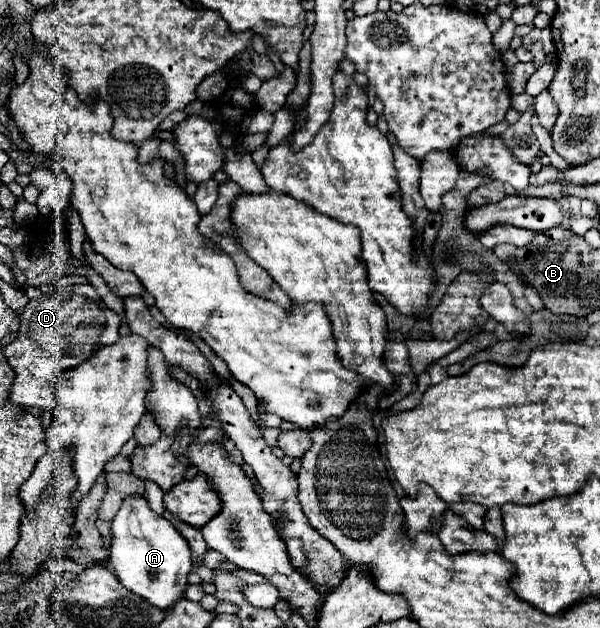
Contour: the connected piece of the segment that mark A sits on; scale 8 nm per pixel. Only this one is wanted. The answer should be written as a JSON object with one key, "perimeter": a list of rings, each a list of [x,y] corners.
{"perimeter":[[[126,496],[118,514],[112,520],[112,542],[110,542],[110,566],[122,586],[150,604],[168,610],[174,600],[182,598],[186,588],[186,576],[192,570],[192,554],[188,542],[180,532],[156,514],[146,496]]]}

